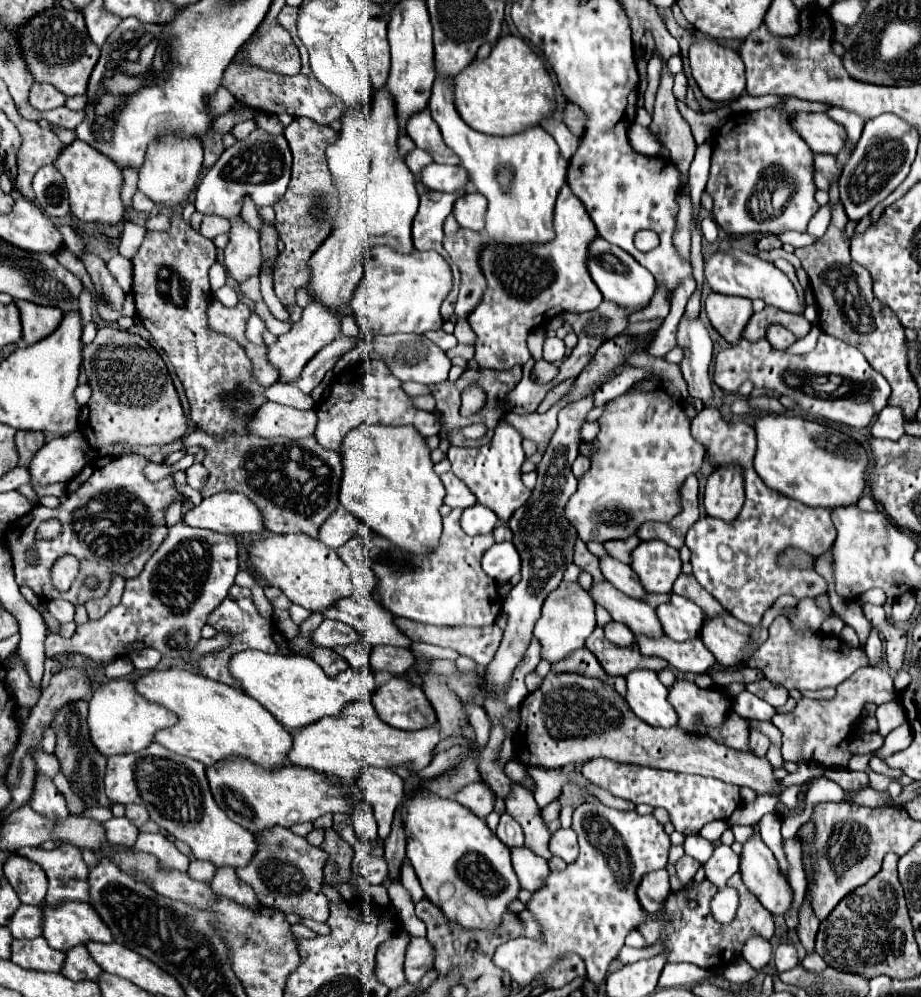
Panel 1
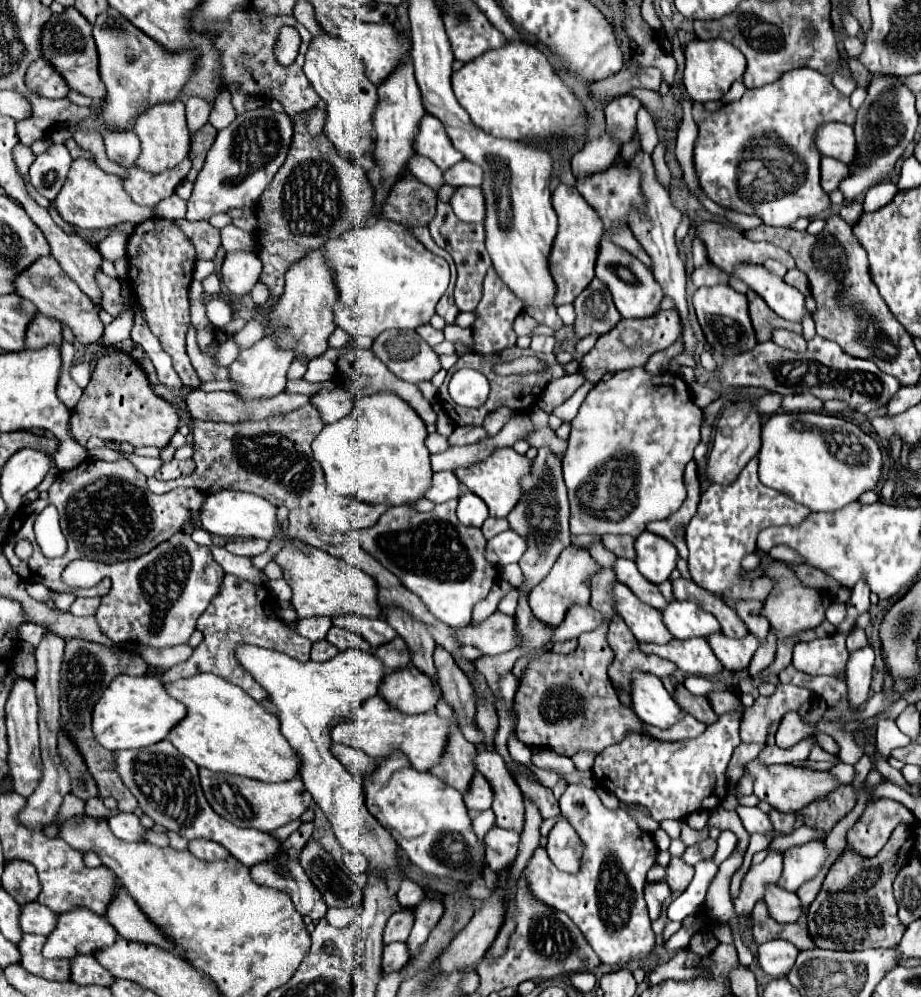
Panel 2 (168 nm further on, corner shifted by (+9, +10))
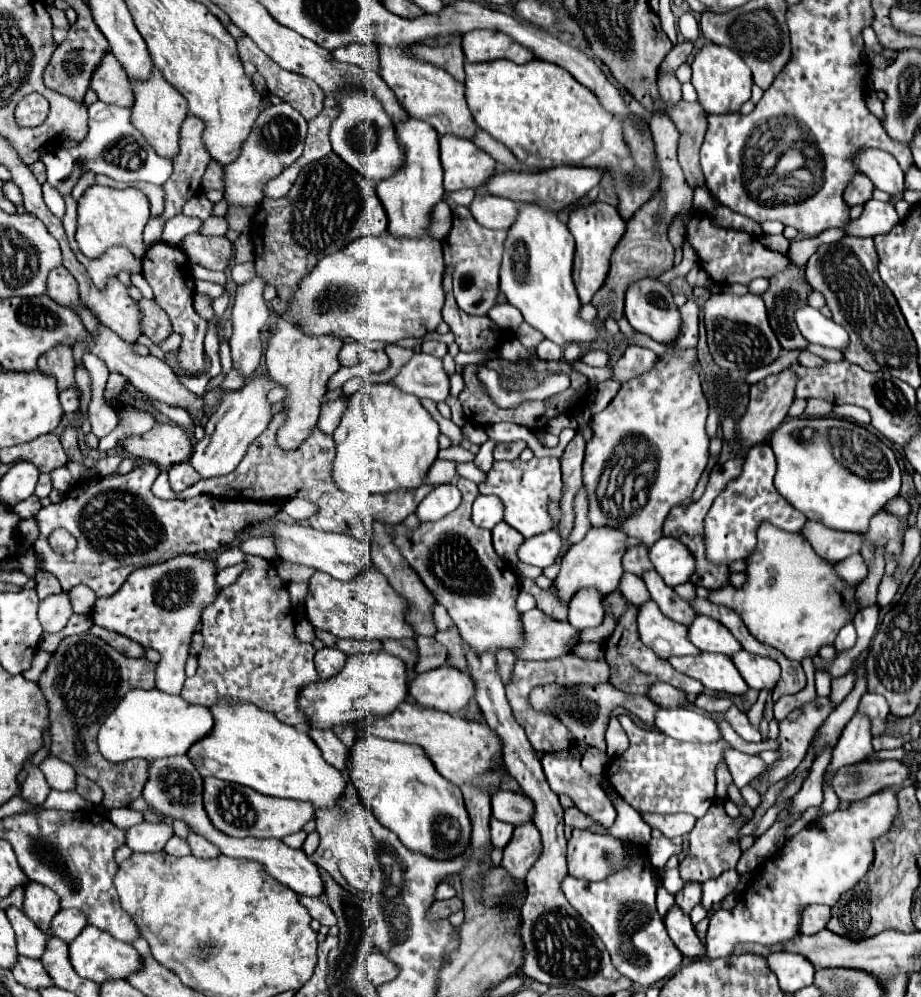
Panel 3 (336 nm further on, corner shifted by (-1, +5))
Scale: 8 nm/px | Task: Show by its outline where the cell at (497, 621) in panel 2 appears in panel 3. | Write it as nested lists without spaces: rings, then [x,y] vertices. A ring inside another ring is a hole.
[[[534,608],[530,612],[524,612],[522,622],[524,622],[524,644],[522,644],[522,648],[516,650],[516,658],[554,660],[554,658],[572,654],[572,648],[578,644],[578,634],[580,632],[576,628],[572,628],[568,622],[558,622],[558,620],[546,616],[538,608]]]

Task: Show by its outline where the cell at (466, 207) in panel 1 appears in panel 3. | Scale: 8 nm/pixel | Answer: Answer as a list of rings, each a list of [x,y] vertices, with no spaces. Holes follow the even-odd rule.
[[[478,192],[470,210],[476,222],[480,222],[482,226],[492,230],[508,230],[516,220],[518,204],[508,198]]]

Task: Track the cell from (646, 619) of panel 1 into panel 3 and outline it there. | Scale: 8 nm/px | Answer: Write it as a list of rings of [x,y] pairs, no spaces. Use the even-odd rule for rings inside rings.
[[[656,602],[640,606],[638,630],[640,630],[640,640],[664,660],[668,660],[670,656],[700,654],[700,650],[688,640],[688,628],[664,616]]]

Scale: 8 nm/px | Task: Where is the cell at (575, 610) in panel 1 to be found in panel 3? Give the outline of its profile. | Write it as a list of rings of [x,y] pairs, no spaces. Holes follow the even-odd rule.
[[[602,526],[602,528],[590,528],[590,532],[586,534],[586,538],[578,544],[574,544],[566,556],[562,558],[562,568],[558,578],[554,580],[554,588],[558,590],[558,596],[562,602],[568,602],[572,598],[572,594],[576,594],[576,590],[580,588],[588,588],[594,586],[598,588],[602,594],[610,594],[618,588],[618,582],[624,574],[622,568],[622,556],[628,548],[626,544],[626,534],[620,528],[610,528],[610,526]]]

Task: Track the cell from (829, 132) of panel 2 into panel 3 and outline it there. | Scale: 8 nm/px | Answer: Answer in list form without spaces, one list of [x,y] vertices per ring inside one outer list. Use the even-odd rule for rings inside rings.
[[[862,150],[858,154],[858,170],[866,174],[878,190],[890,196],[904,192],[904,172],[896,158],[882,150]]]

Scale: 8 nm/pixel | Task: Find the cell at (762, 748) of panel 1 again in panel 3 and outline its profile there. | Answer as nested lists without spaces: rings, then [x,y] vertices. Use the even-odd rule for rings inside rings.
[[[736,749],[726,750],[724,760],[728,762],[728,769],[738,788],[750,784],[752,778],[756,778],[766,768],[766,764],[758,756],[742,754]]]

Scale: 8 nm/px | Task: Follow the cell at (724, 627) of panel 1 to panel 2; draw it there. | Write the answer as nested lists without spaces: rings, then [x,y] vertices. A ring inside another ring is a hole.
[[[712,633],[712,635],[708,635],[708,643],[710,643],[714,655],[718,657],[718,661],[726,669],[732,669],[732,671],[746,669],[752,655],[756,653],[756,649],[760,645],[758,637],[752,633],[748,633],[742,639],[732,639],[732,637],[726,637],[724,633]]]

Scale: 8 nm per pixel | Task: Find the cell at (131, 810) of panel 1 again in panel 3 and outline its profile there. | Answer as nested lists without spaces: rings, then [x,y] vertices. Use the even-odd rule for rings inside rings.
[[[82,632],[68,636],[60,642],[56,652],[50,656],[46,670],[42,672],[38,686],[48,700],[50,708],[50,732],[52,744],[50,754],[68,762],[76,774],[86,776],[104,790],[102,804],[106,808],[128,806],[142,794],[148,782],[148,760],[128,760],[120,764],[106,762],[98,750],[96,734],[104,716],[112,714],[126,692],[134,688],[152,690],[154,688],[156,664],[146,658],[128,658],[106,644],[102,638]]]

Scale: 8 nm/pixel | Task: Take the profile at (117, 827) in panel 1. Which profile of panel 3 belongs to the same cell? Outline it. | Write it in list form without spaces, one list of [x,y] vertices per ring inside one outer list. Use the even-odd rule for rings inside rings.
[[[140,822],[126,832],[126,844],[134,852],[160,852],[164,850],[166,842],[174,836],[172,826],[168,824],[152,824]]]

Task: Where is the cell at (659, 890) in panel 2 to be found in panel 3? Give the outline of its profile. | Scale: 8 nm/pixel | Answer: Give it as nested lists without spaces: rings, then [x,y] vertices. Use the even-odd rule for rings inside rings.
[[[672,906],[664,924],[666,924],[666,930],[668,930],[672,942],[688,960],[698,960],[698,958],[706,956],[706,946],[696,936],[690,918],[684,916],[684,912],[678,906]]]

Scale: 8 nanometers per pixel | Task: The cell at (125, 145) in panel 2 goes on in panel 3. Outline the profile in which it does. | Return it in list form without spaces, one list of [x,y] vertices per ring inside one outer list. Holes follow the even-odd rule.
[[[100,100],[90,104],[86,138],[76,148],[56,148],[52,152],[40,154],[40,160],[44,162],[48,172],[48,184],[52,184],[62,194],[68,194],[78,182],[78,176],[82,176],[84,172],[94,172],[94,174],[104,174],[118,182],[142,180],[162,186],[172,174],[172,160],[158,156],[152,150],[152,146],[148,146],[140,130],[132,126],[130,114],[132,114],[130,108],[104,104]]]

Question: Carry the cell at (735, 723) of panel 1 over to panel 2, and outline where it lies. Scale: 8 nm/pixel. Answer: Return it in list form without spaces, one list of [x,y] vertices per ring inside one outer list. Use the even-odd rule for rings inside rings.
[[[676,683],[676,701],[692,715],[696,717],[698,721],[706,723],[706,725],[712,725],[718,721],[718,715],[714,713],[708,697],[696,697],[692,693],[686,691],[686,687],[682,683]]]

